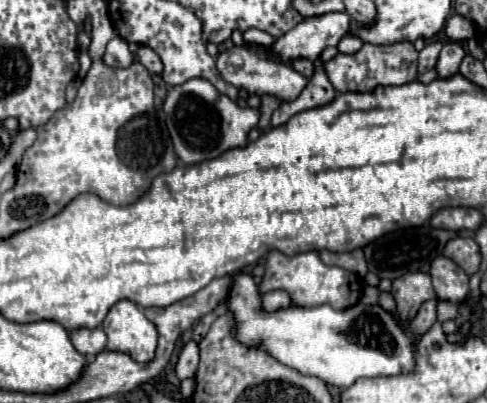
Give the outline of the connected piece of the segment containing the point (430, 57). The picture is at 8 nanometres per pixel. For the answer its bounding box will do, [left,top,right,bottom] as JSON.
[419,42,443,74]

